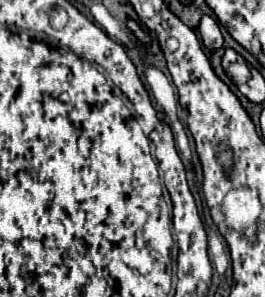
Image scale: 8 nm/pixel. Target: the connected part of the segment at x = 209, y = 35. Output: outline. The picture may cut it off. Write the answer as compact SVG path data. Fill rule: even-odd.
M202 16L198 30L200 30L200 38L202 38L202 42L204 42L204 46L206 46L208 50L218 50L218 48L222 48L222 44L224 44L222 32L220 32L218 24L216 24L210 16Z

